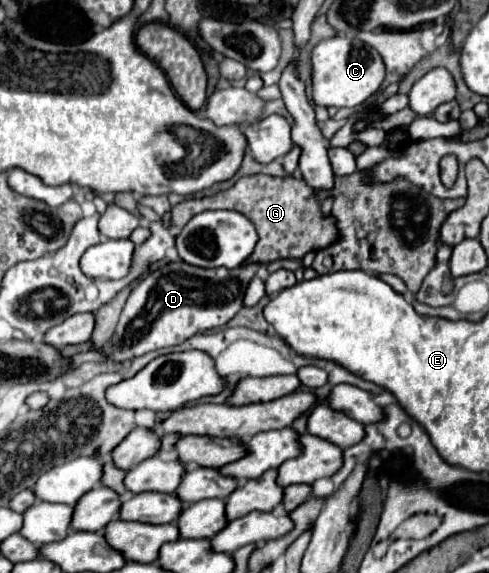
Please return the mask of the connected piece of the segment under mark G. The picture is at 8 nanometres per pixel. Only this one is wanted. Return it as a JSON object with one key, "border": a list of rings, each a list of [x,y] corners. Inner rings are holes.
{"border":[[[245,176],[233,188],[215,196],[179,202],[171,208],[171,226],[175,230],[181,230],[187,220],[205,210],[235,210],[247,216],[255,224],[259,234],[257,248],[253,250],[249,260],[257,260],[261,264],[269,264],[279,258],[303,258],[309,250],[327,248],[333,240],[337,240],[337,226],[333,224],[333,216],[321,216],[315,192],[305,184],[305,180],[297,176]]]}

